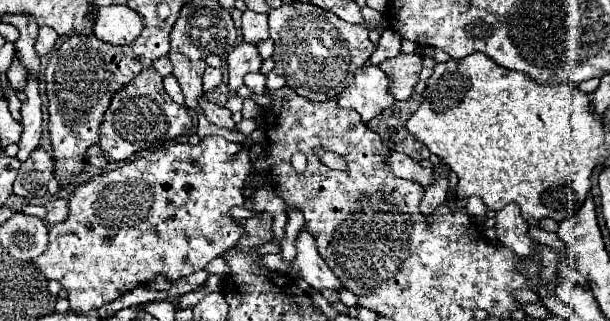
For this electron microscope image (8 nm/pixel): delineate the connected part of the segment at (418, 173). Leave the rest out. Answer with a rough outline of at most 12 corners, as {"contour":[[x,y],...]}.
{"contour":[[389,151],[387,165],[397,177],[427,187],[431,169],[405,153]]}

